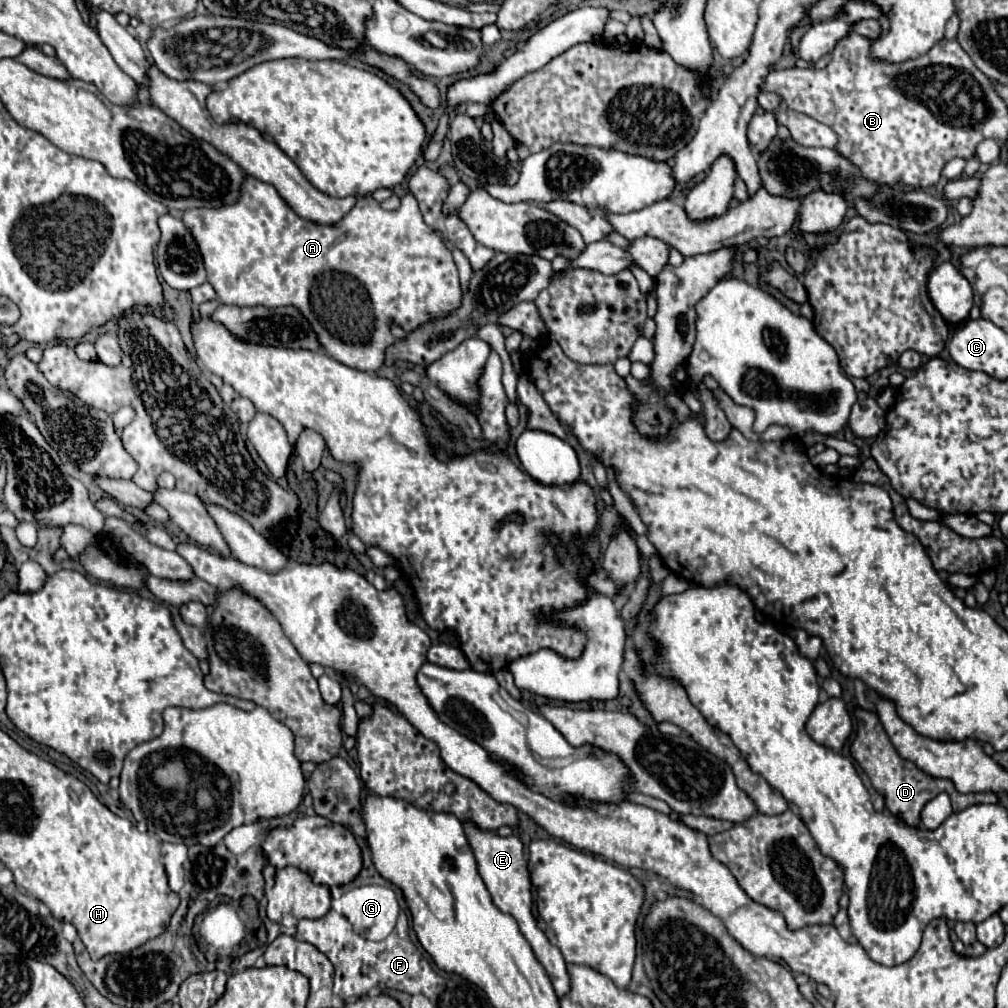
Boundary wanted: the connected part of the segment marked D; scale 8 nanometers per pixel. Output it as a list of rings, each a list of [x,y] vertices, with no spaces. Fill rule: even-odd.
[[[859,709],[855,713],[855,719],[857,719],[857,737],[851,743],[851,755],[861,765],[861,769],[869,775],[871,785],[875,787],[875,791],[885,795],[887,809],[895,817],[903,819],[907,825],[919,827],[923,807],[933,797],[937,797],[939,793],[947,793],[951,797],[953,811],[961,811],[963,807],[977,805],[977,803],[999,803],[999,797],[995,793],[967,793],[967,795],[961,795],[961,793],[955,791],[955,787],[953,787],[951,781],[947,781],[947,779],[935,779],[935,777],[929,777],[927,773],[919,771],[915,767],[915,763],[903,759],[895,751],[895,747],[889,741],[889,735],[885,733],[885,729],[883,729],[883,725],[881,725],[881,721],[879,721],[879,717],[875,713]]]

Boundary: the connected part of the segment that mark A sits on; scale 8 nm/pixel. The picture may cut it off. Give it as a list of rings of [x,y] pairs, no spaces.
[[[247,175],[243,195],[235,207],[185,211],[183,223],[191,227],[191,233],[199,243],[207,281],[213,285],[223,305],[293,305],[309,321],[325,353],[359,371],[377,373],[383,367],[387,349],[395,345],[395,337],[391,335],[393,323],[411,333],[429,321],[455,313],[461,307],[463,293],[457,285],[459,273],[451,249],[431,227],[427,227],[417,199],[411,193],[401,199],[401,207],[395,211],[381,209],[373,197],[357,197],[355,207],[341,223],[325,227],[301,219],[285,205],[275,187]]]

